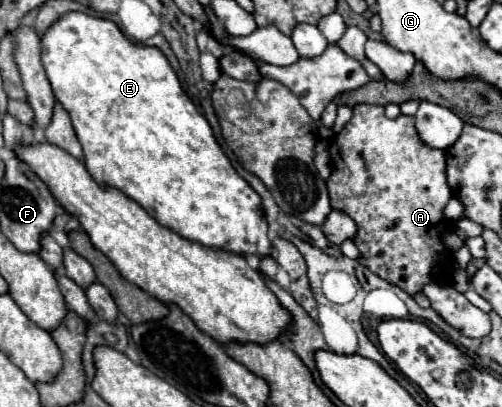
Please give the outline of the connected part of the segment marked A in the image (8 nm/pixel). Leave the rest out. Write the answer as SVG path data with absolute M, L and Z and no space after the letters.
M357 105L353 107L351 121L341 129L339 135L335 135L335 141L329 147L329 155L331 177L327 179L327 187L331 207L335 211L347 213L357 223L357 233L353 237L353 243L359 249L357 261L387 283L401 287L409 295L419 293L427 283L443 283L453 267L451 251L441 239L441 235L451 227L443 217L443 209L453 197L453 191L447 183L445 151L437 151L421 143L417 129L413 127L413 117L399 115L395 119L389 119L383 107Z

